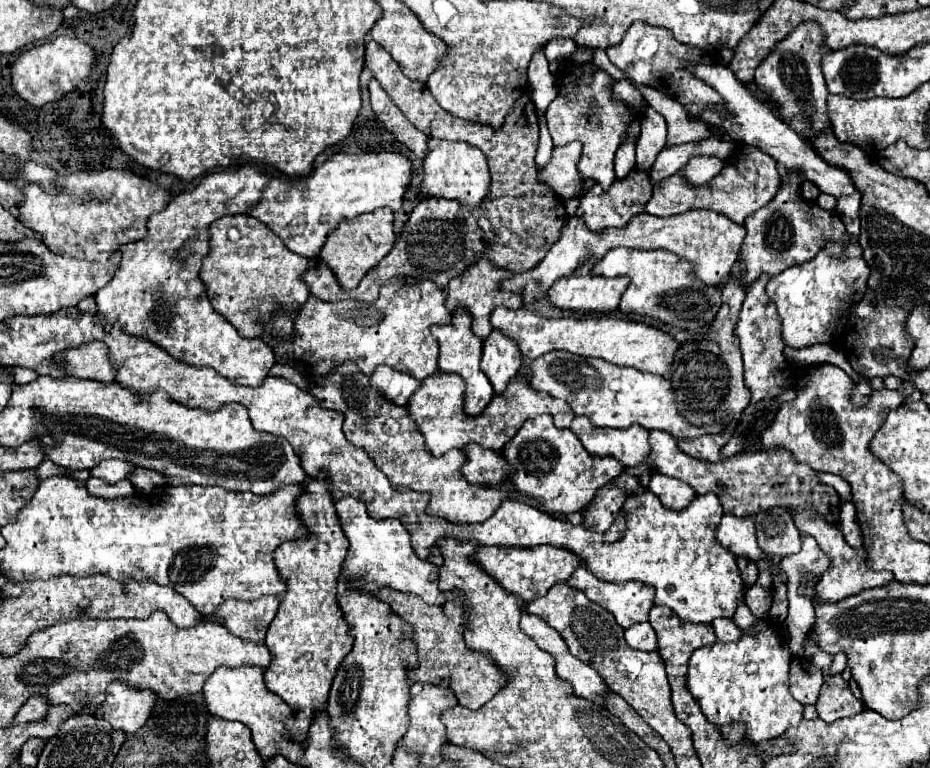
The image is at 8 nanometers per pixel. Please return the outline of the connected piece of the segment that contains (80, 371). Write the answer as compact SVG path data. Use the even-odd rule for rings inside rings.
M89 341L81 347L71 347L65 353L61 351L55 361L63 365L67 375L93 379L103 385L115 383L113 363L109 363L107 347L101 341Z

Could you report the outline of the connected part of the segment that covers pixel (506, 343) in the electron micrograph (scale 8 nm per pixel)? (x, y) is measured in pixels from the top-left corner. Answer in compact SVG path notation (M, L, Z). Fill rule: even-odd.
M493 331L483 341L481 369L489 377L495 393L503 393L507 383L517 375L521 367L519 347L499 331Z

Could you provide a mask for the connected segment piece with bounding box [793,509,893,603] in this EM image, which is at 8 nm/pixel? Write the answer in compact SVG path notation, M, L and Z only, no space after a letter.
M797 509L793 511L795 513L795 525L799 527L799 531L803 531L805 535L811 535L815 537L815 541L819 543L819 547L827 553L827 557L831 559L831 565L829 569L819 577L817 585L815 585L815 601L817 603L839 603L841 599L847 599L851 595L857 595L865 589L875 589L875 587L883 587L885 583L889 583L893 579L893 575L889 575L889 571L871 571L867 565L865 565L865 551L863 549L851 549L845 539L843 539L843 533L833 527L831 523L827 523L823 517L815 515L815 513L809 513L809 511L803 511L803 509Z

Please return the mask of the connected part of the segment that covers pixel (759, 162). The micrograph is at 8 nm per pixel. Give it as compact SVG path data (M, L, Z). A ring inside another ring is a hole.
M747 147L741 153L732 153L725 161L723 171L717 179L711 179L705 187L687 187L681 175L671 175L661 179L653 187L653 197L645 205L645 211L659 217L669 217L677 213L685 213L687 209L711 209L717 213L727 215L733 223L743 225L743 221L755 213L757 209L765 207L779 191L781 177L777 173L777 161L767 153L759 151L757 147Z

